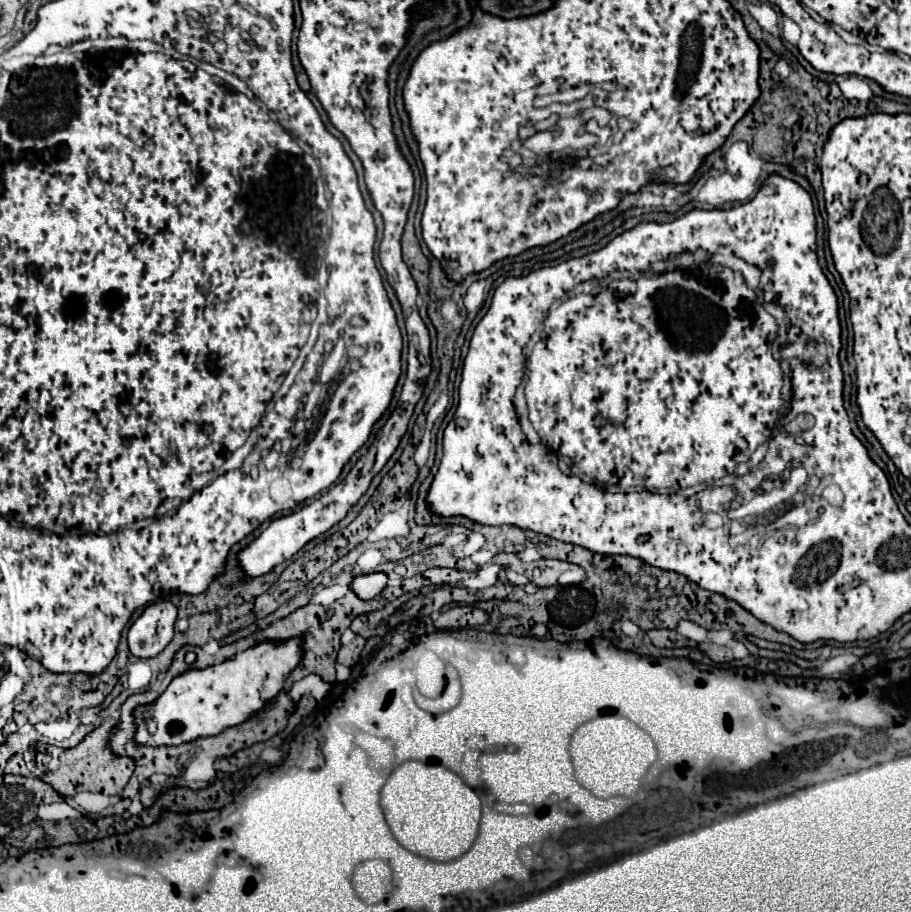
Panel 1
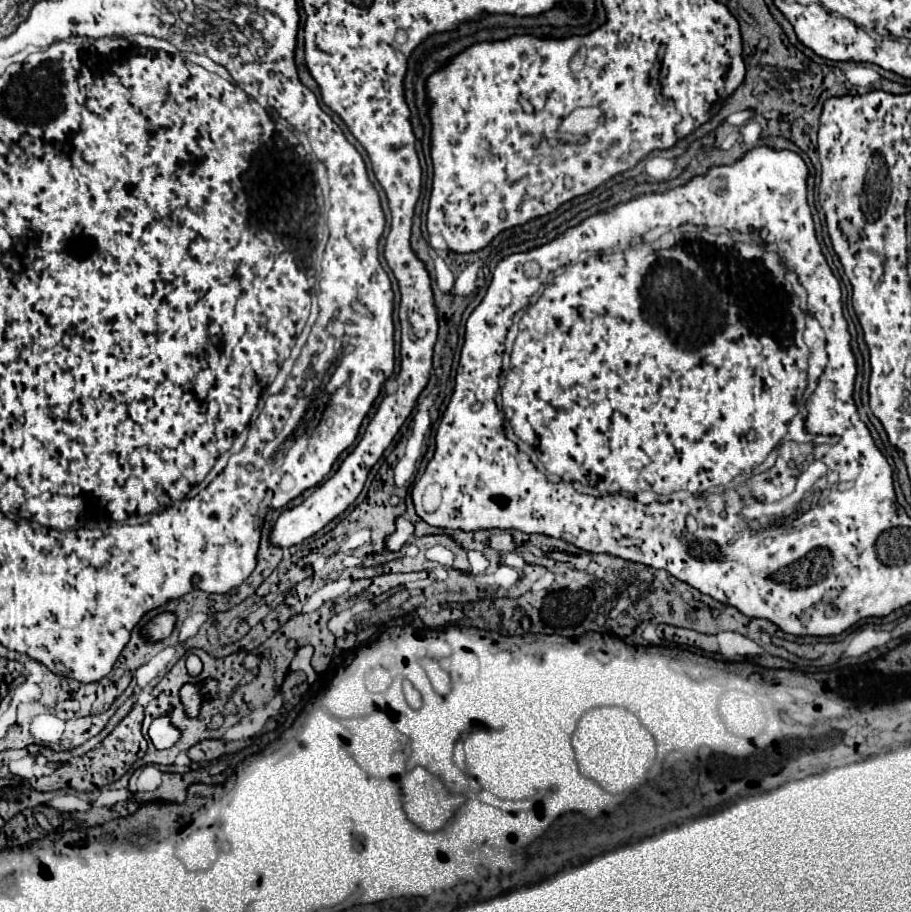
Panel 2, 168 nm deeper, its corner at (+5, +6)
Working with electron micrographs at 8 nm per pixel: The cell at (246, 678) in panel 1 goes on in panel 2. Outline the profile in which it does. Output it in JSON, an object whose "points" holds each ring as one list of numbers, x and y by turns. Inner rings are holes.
{"points":[[203,680,201,684,187,682,181,686,179,698,181,698,183,710,189,718,199,716,199,704,203,704,203,696,207,696,207,692,211,692,211,680]]}

